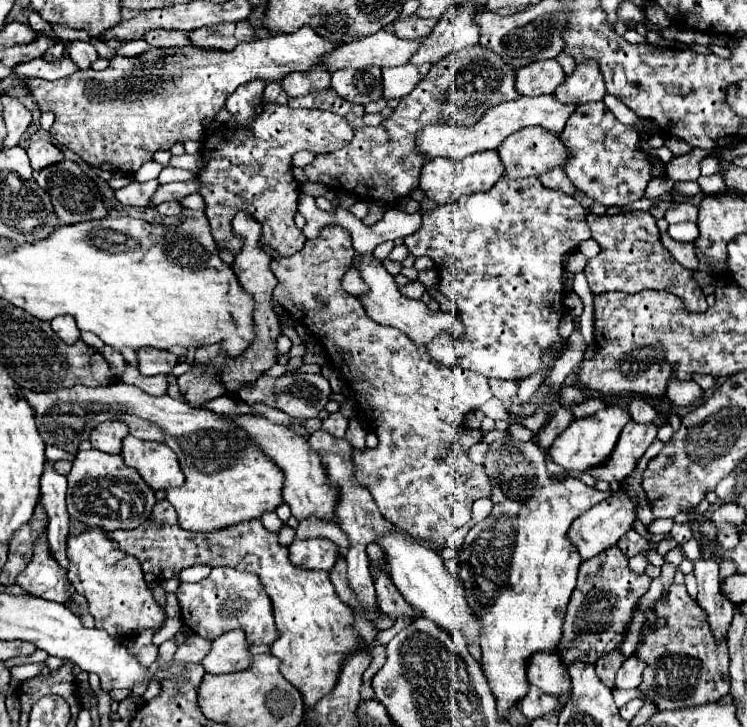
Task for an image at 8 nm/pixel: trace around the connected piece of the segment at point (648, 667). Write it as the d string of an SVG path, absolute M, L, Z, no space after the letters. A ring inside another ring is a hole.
M673 583L657 603L655 623L645 631L635 657L645 663L643 681L637 691L641 699L653 703L657 711L715 703L731 689L727 643L725 639L715 639L705 609L687 593L683 583ZM661 619L665 623L657 627Z

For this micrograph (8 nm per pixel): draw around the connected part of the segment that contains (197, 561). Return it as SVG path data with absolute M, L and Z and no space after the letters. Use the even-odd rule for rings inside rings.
M161 500L156 502L147 523L129 531L111 531L109 537L119 543L121 551L135 555L141 561L143 571L153 573L157 579L171 579L181 569L193 565L225 565L259 575L271 597L279 631L279 639L271 645L271 653L281 659L281 675L301 691L307 709L331 691L343 655L359 645L355 631L351 631L347 605L335 593L329 573L295 567L289 559L289 549L279 543L277 533L263 527L261 519L241 521L225 529L195 535L179 527L173 506L167 500Z

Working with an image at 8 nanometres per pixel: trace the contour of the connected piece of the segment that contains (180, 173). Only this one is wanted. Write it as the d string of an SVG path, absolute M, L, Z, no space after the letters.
M165 167L161 171L161 175L157 177L157 181L163 185L163 183L171 183L171 181L187 181L191 179L193 175L189 171L183 171L183 169L175 169L175 167Z

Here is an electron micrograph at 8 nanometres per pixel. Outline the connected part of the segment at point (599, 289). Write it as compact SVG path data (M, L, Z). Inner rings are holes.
M629 211L617 215L587 215L587 225L591 229L591 237L601 245L601 253L585 267L589 289L595 295L610 291L639 293L645 289L657 289L677 295L685 303L687 311L707 311L705 295L691 277L693 271L681 267L661 245L659 229L651 213Z

